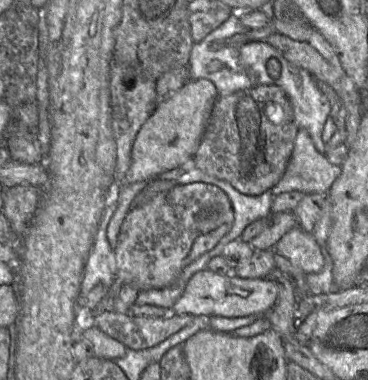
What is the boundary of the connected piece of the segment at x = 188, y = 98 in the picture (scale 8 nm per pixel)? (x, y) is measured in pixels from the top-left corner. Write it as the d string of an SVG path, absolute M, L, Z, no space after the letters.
M188 80L178 92L157 105L133 143L130 166L123 179L123 185L150 181L192 158L200 144L218 96L218 90L211 81Z

